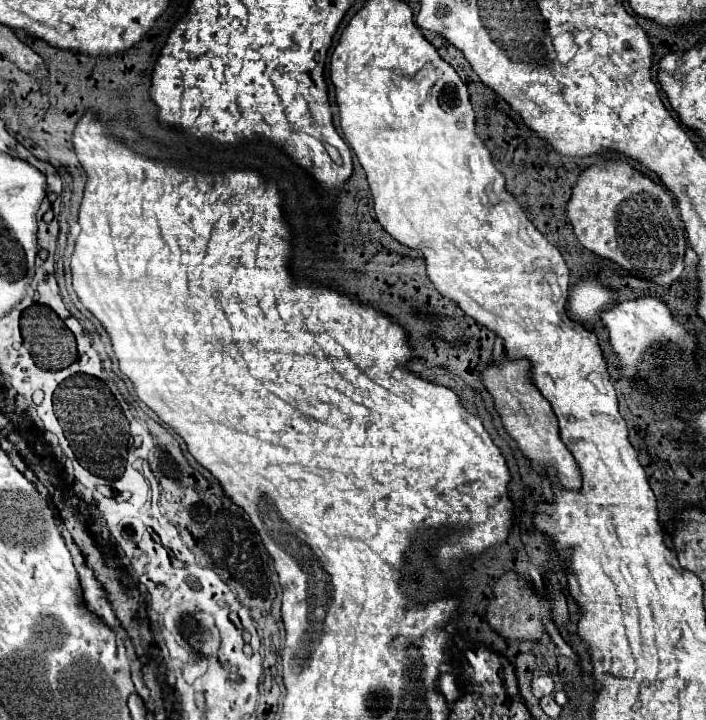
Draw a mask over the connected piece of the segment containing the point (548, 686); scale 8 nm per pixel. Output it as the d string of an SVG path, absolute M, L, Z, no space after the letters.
M549 675L533 679L533 695L537 699L541 699L545 695L553 695L553 691L555 691L555 683L553 683L553 679Z

